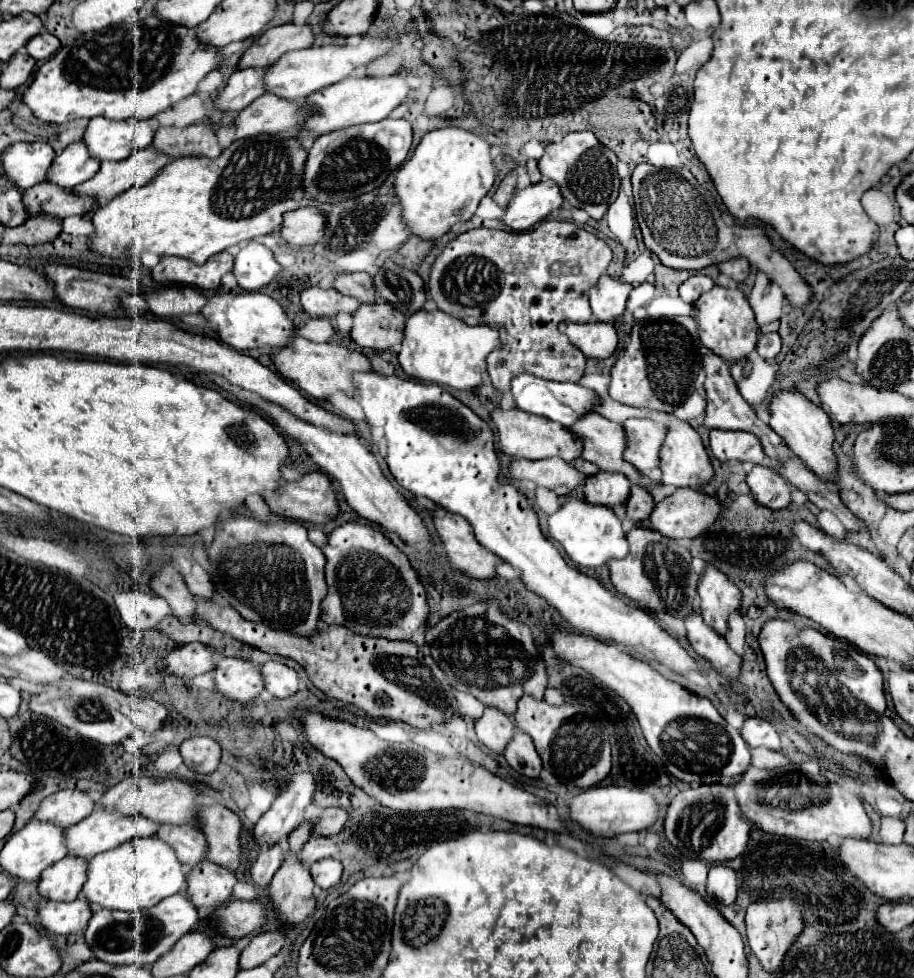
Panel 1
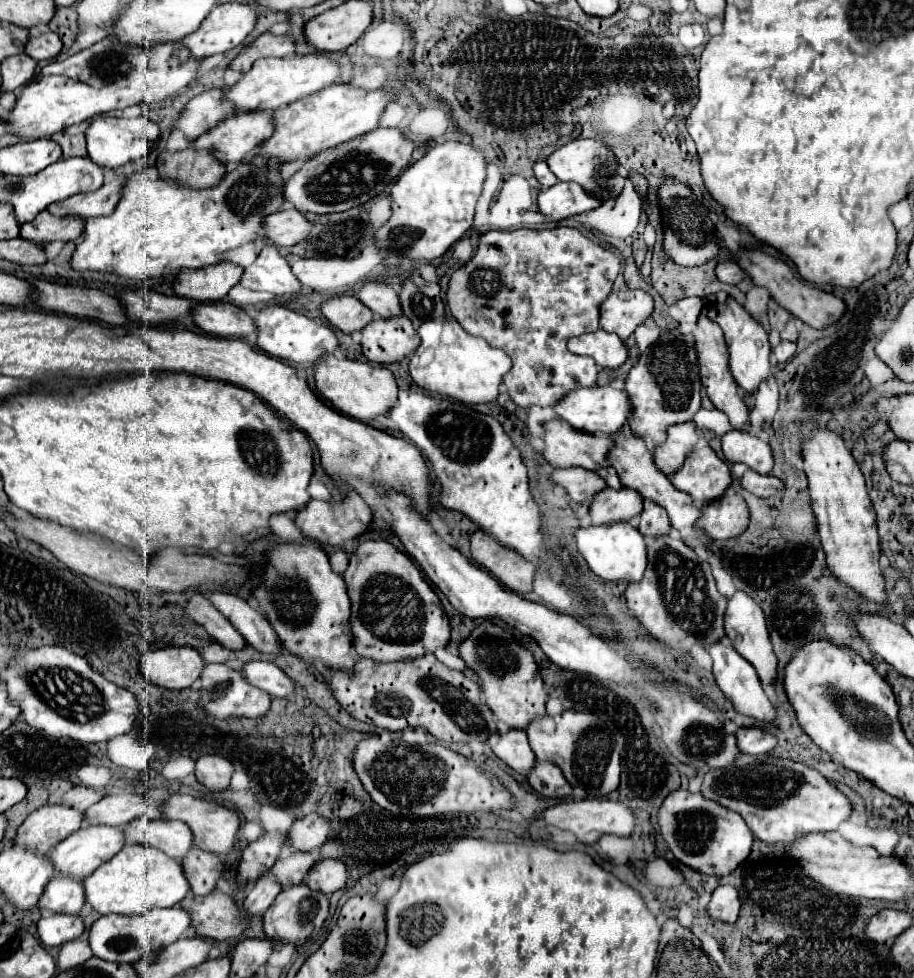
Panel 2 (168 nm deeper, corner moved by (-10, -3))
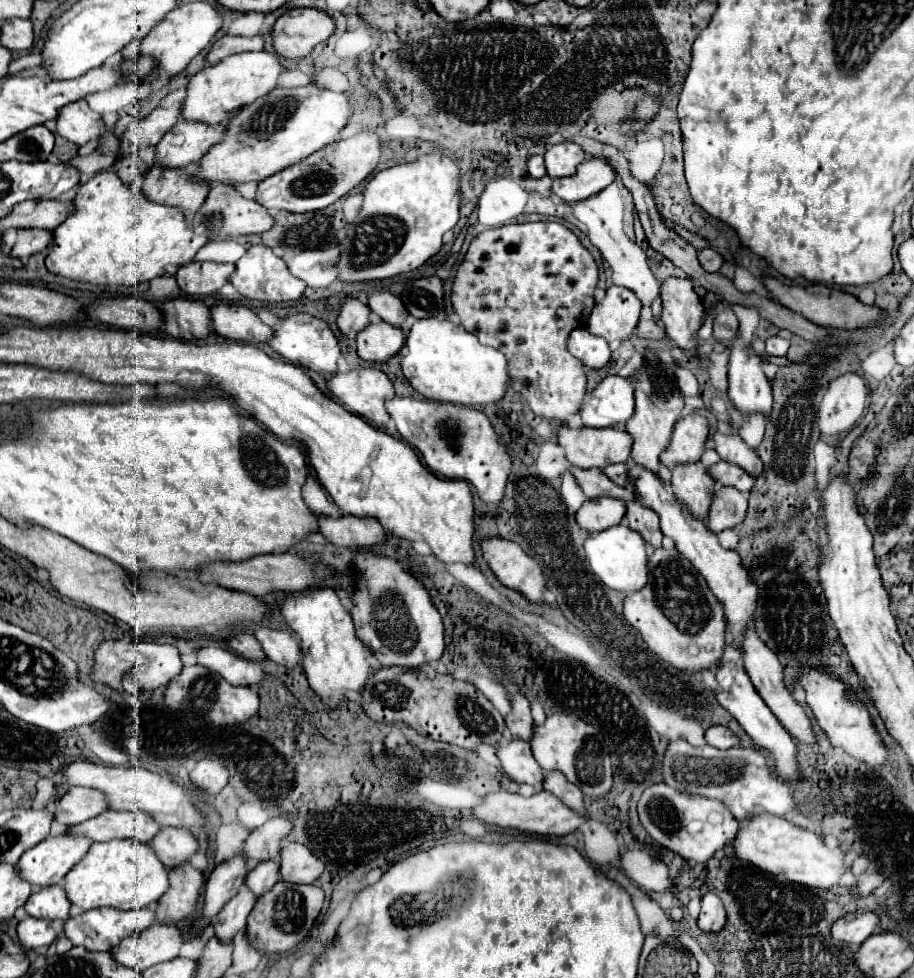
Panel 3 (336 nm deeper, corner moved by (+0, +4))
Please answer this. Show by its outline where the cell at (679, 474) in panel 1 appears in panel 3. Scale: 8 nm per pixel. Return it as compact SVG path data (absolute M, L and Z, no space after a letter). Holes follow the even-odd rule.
M687 463L671 469L671 487L675 497L685 503L693 517L707 521L707 511L713 499L715 481L709 477L707 467L703 463Z

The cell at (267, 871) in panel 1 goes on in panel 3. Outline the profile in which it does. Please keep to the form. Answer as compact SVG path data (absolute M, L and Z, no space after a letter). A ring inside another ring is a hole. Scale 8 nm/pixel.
M241 887L241 891L221 909L221 913L215 917L213 921L213 929L215 929L215 937L221 943L231 943L233 937L245 929L247 925L247 915L251 913L253 905L255 905L255 895L247 889Z

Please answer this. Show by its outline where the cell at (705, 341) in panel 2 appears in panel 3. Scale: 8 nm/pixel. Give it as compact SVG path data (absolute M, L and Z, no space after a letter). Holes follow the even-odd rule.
M667 277L661 283L659 297L663 305L659 321L667 337L687 353L693 353L699 345L697 329L703 323L703 305L691 281L685 277Z

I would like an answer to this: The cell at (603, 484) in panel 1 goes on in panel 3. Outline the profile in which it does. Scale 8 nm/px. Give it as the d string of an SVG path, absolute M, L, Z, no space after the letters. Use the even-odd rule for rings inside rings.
M601 497L601 499L587 499L581 509L577 511L577 523L581 529L589 533L599 533L607 527L615 527L625 517L625 501Z

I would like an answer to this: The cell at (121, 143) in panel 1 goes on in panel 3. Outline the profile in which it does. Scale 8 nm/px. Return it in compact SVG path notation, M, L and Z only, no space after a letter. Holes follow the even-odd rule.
M79 99L69 103L59 111L55 119L55 131L75 145L85 145L91 139L99 139L105 135L105 123L99 113L91 111L89 105Z

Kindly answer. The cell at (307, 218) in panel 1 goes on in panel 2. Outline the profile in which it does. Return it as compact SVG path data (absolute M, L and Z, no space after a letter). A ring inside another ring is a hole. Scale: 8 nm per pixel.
M289 208L265 218L263 236L273 240L277 246L293 246L301 240L307 240L311 228L313 222L309 222L297 208Z

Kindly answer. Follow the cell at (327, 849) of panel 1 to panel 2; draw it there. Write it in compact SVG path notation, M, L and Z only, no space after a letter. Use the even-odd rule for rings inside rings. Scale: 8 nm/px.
M293 852L285 858L279 858L271 872L279 878L279 882L287 888L299 882L305 882L305 874L309 874L309 866L321 860L321 852Z

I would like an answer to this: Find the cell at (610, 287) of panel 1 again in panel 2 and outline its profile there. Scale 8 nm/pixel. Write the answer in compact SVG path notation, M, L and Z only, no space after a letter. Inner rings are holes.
M613 290L601 304L601 328L627 340L653 312L653 298L645 290Z

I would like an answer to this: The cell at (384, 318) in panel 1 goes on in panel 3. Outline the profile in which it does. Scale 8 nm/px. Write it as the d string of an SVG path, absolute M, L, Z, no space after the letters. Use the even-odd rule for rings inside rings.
M373 321L357 335L357 353L367 363L385 363L401 351L405 333L385 321Z

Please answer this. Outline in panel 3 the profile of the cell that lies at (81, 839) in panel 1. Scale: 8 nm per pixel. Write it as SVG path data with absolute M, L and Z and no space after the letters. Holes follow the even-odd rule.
M81 835L47 837L39 847L25 851L17 863L19 877L31 883L33 889L59 885L67 871L77 865L89 851L91 839Z

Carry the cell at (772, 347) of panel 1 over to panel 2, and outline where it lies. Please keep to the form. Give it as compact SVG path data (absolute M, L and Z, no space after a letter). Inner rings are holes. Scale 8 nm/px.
M781 340L779 346L773 348L773 354L777 358L779 364L785 364L787 360L791 360L795 356L795 342L787 342L787 340Z

